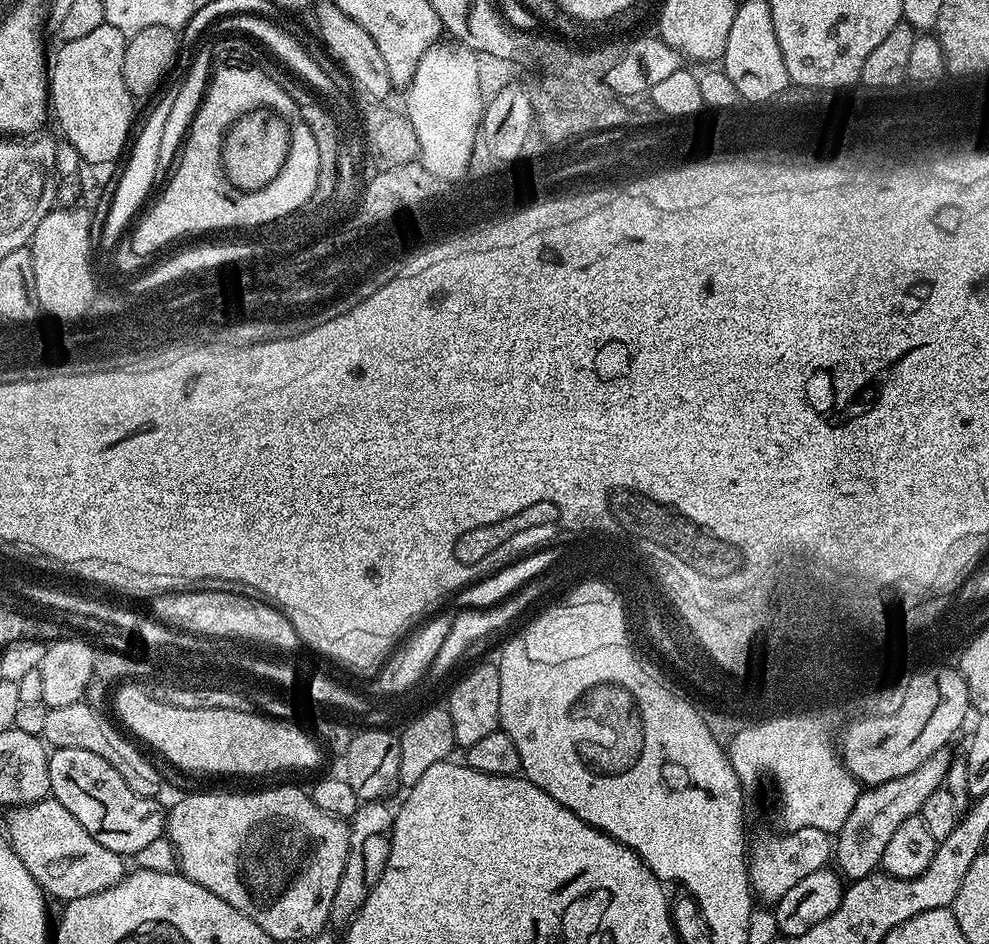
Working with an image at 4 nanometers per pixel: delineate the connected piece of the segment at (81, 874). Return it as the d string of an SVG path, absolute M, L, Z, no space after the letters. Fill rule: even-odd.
M45 798L37 804L13 807L9 812L12 813L8 816L7 843L11 844L12 851L18 854L20 863L28 871L28 875L36 879L37 885L49 897L57 896L60 902L67 902L82 898L86 894L98 894L124 879L125 857L119 856L114 850L106 850L106 846L102 846L102 842L92 837L84 829L82 822L78 822L78 818L74 818L74 814L70 814L70 810L66 810L66 806L62 806L57 800Z

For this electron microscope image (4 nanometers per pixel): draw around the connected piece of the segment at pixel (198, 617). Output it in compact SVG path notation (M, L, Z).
M161 592L155 600L156 609L174 614L170 622L180 633L192 633L195 636L211 638L221 638L225 633L235 633L245 642L257 640L258 643L269 644L272 648L296 648L301 647L302 644L291 621L284 617L284 613L279 608L248 594L235 596L218 592Z

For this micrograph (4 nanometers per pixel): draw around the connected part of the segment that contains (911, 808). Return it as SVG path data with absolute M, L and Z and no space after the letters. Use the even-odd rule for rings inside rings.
M948 748L938 750L930 754L930 758L926 758L918 770L910 770L910 774L902 774L902 778L874 784L861 791L854 802L854 810L850 810L846 822L842 822L834 836L834 864L845 881L861 880L881 867L882 854L886 854L886 846L894 830L898 830L906 818L919 816L922 802L926 802L934 790L942 787L954 759L953 753L950 753Z

